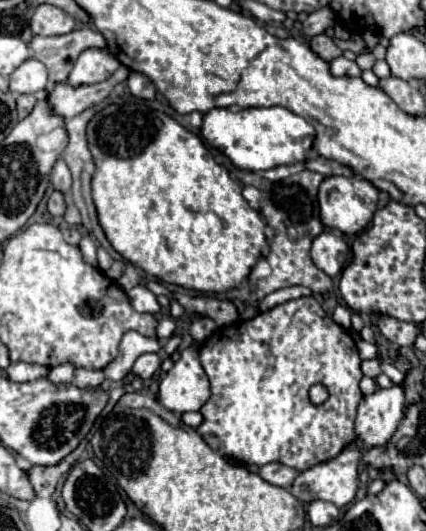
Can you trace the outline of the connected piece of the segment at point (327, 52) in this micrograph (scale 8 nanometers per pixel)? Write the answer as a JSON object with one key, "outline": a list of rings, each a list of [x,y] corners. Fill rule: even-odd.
{"outline":[[[317,35],[311,39],[311,49],[323,59],[323,61],[333,61],[335,57],[343,55],[343,49],[339,49],[331,37],[327,35]]]}

